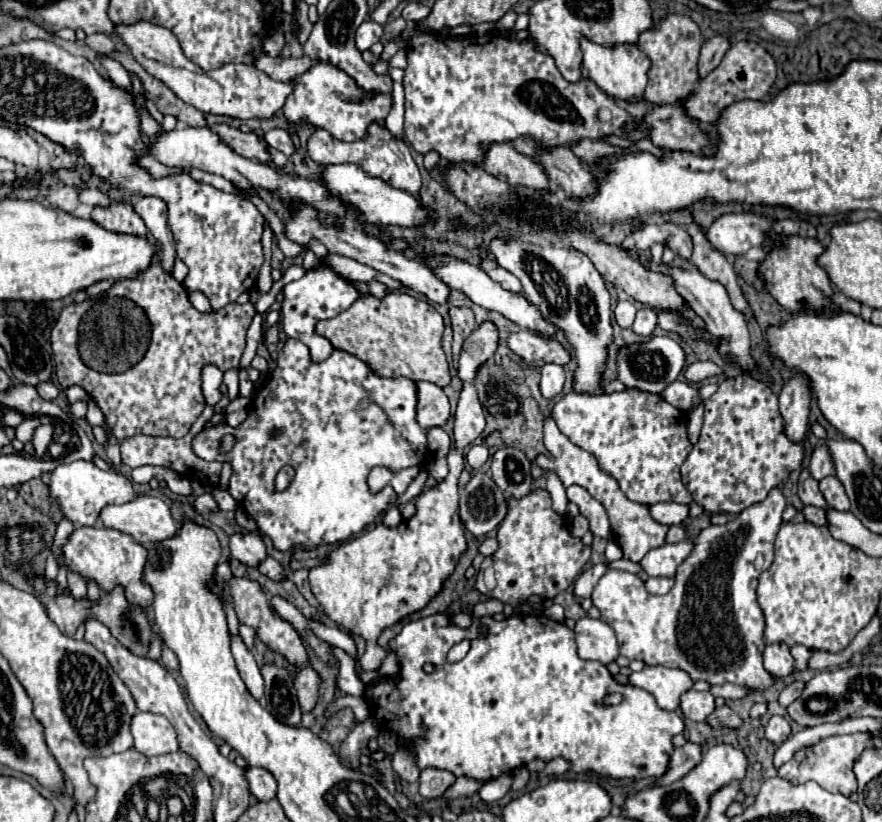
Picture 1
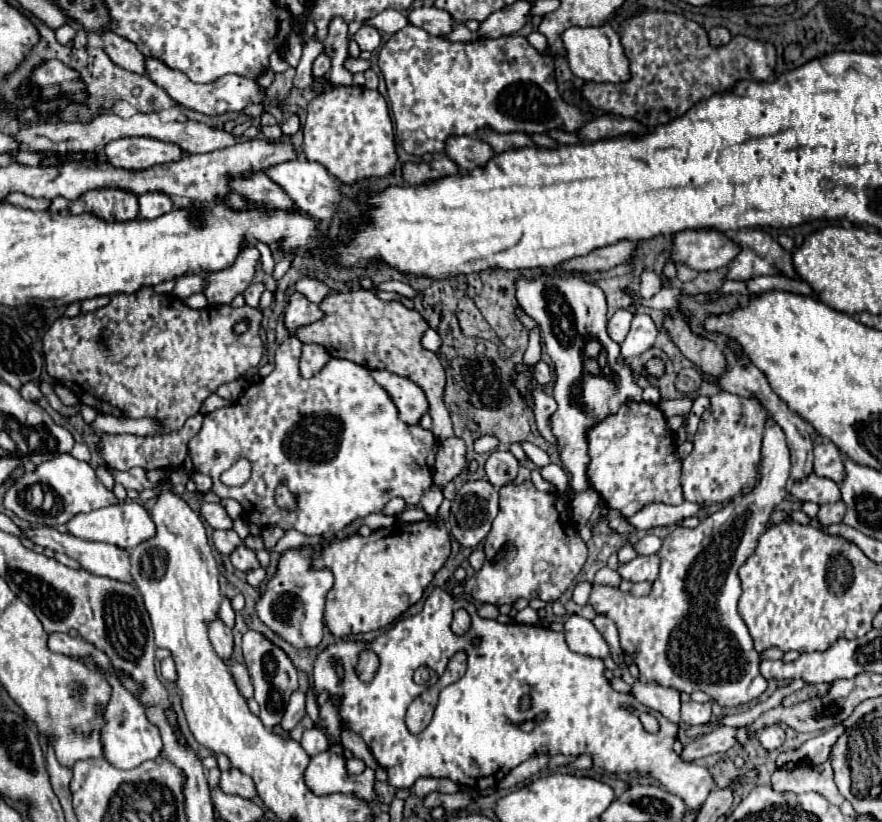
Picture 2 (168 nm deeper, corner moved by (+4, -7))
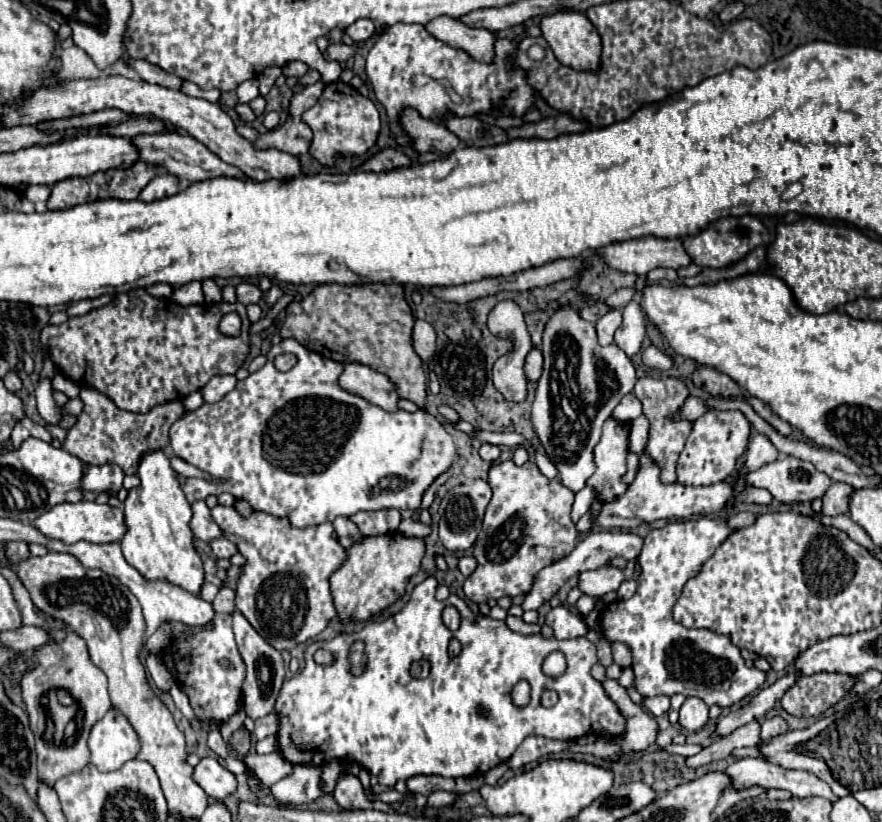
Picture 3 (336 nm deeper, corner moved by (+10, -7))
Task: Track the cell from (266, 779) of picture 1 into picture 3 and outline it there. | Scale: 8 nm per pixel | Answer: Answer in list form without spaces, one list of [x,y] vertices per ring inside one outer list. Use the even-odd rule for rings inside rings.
[[[204,757],[194,767],[194,781],[216,801],[224,801],[236,791],[236,777],[212,757]]]

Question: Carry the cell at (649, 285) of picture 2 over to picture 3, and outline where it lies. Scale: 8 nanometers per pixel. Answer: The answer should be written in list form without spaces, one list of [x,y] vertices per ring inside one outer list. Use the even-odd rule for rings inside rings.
[[[632,299],[624,309],[622,309],[624,321],[618,327],[616,335],[614,335],[614,343],[628,355],[636,355],[642,349],[644,337],[646,337],[646,321],[644,321],[644,313],[642,307],[636,299]]]

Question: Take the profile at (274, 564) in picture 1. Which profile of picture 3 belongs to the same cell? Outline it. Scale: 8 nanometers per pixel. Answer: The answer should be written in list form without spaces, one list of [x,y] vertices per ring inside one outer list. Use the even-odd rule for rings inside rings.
[[[218,539],[218,541],[212,541],[210,543],[210,547],[212,547],[212,553],[218,557],[218,559],[230,559],[232,555],[236,555],[238,553],[238,547],[236,547],[236,543],[232,543],[232,541],[228,541],[228,539]]]

